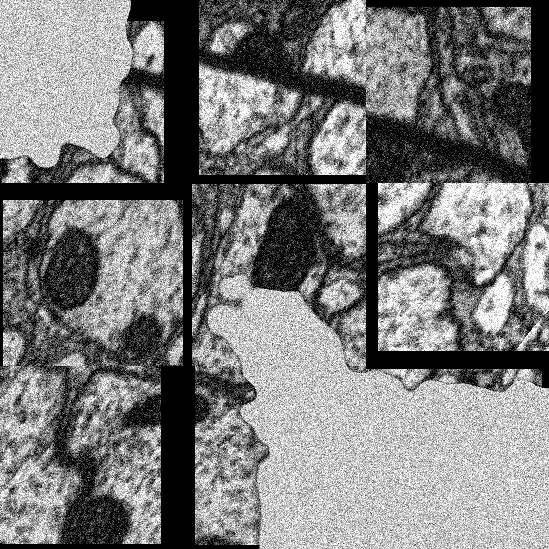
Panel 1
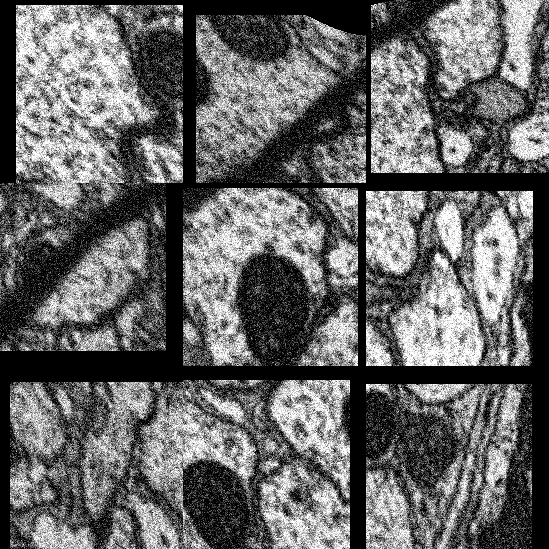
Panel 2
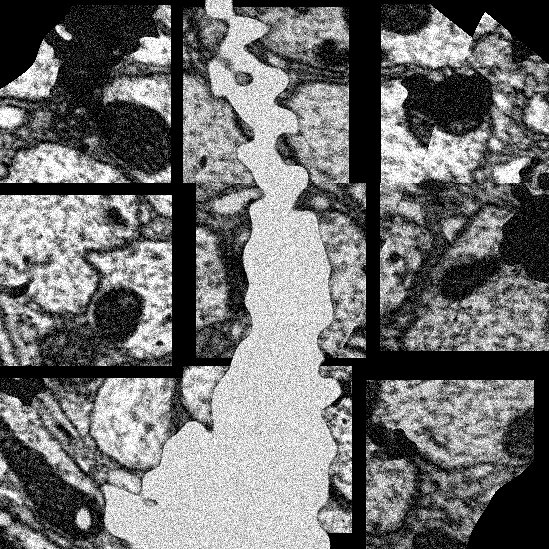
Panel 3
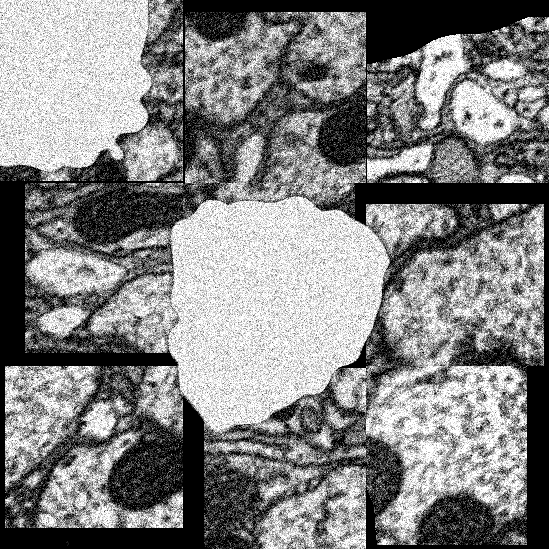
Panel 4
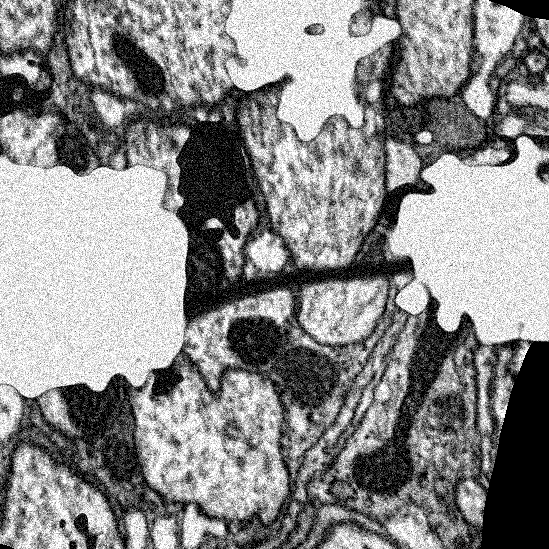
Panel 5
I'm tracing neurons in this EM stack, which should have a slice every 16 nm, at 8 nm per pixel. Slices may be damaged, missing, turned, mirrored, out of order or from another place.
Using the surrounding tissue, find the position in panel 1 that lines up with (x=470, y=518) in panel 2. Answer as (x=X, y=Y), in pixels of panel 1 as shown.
(x=485, y=131)

